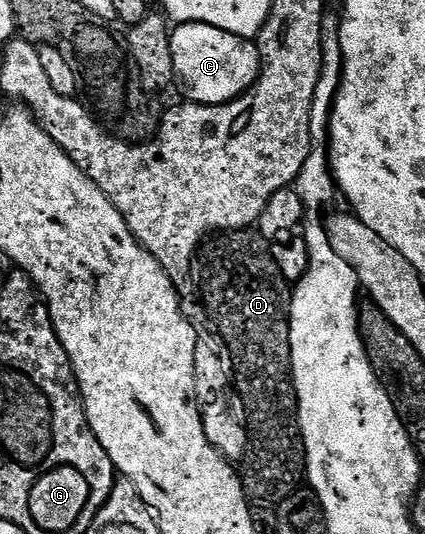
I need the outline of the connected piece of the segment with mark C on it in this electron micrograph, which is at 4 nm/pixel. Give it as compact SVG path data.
M206 23L177 24L171 30L170 50L175 80L193 105L225 105L245 93L260 74L255 40L230 35L230 31Z

